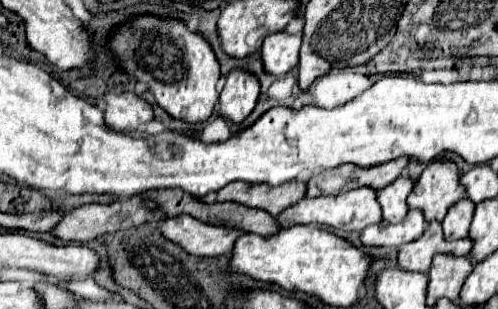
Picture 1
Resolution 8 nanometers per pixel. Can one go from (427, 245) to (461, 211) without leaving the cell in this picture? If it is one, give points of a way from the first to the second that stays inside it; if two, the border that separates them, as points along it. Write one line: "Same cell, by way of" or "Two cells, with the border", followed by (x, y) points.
Two cells, with the border (442, 223), (442, 228), (445, 232), (445, 237), (448, 240), (457, 240), (460, 238), (469, 237)

